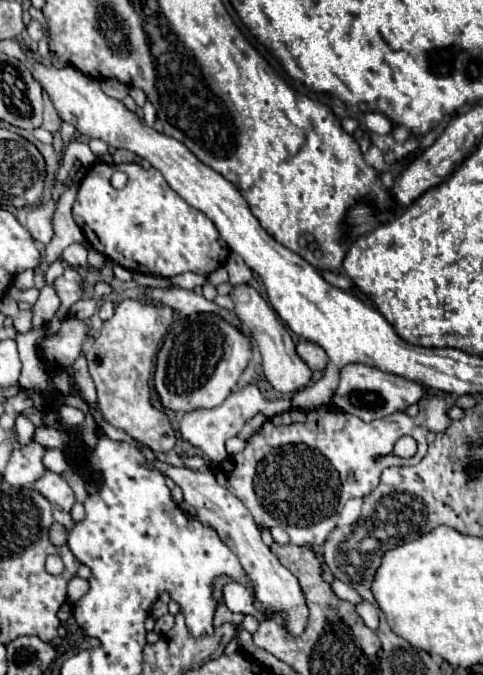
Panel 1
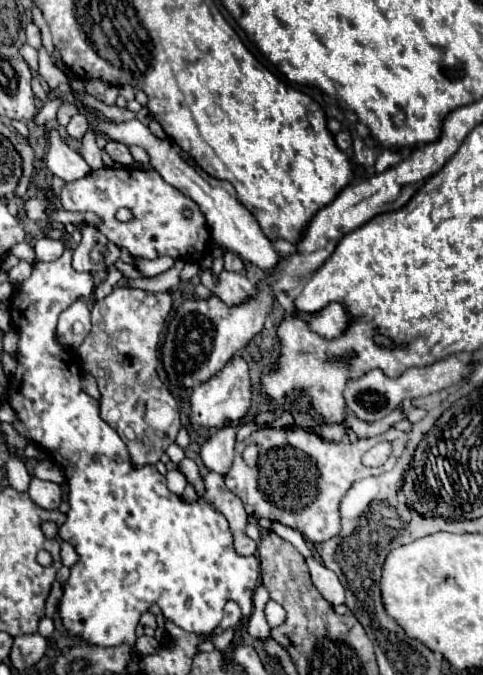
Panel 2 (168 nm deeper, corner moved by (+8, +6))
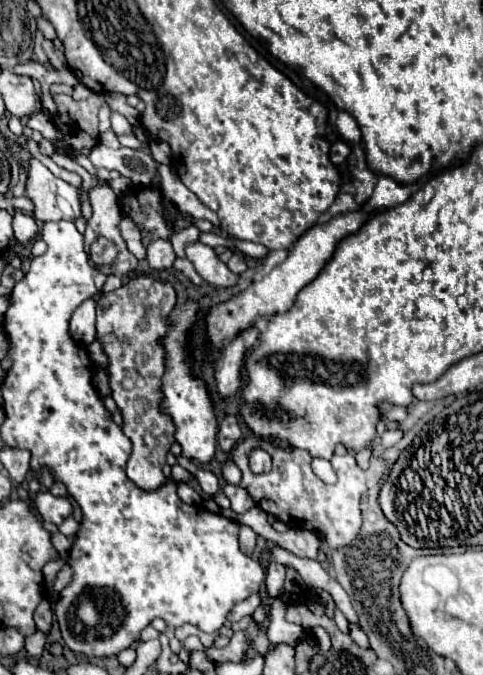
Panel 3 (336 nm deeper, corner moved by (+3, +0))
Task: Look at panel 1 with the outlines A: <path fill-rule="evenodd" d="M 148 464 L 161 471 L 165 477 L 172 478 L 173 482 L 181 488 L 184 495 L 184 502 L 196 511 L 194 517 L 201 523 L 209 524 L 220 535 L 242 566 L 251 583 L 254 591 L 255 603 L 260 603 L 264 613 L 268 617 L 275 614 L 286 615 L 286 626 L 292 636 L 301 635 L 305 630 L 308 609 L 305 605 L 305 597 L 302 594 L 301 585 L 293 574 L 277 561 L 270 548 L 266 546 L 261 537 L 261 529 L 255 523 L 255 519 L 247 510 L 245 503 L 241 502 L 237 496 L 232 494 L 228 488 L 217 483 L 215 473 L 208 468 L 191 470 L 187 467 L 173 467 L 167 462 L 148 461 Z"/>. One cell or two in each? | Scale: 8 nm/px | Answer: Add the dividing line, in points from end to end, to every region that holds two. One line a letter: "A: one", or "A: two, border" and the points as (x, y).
A: one

